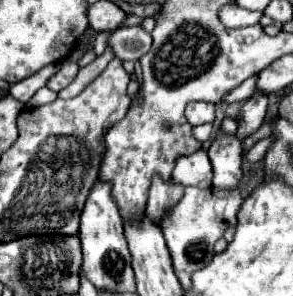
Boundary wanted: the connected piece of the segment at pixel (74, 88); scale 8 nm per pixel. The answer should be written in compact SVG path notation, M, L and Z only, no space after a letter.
M107 48L107 50L105 50L97 60L93 60L93 62L91 62L89 66L85 66L85 68L81 68L81 70L77 72L75 80L73 80L65 90L61 90L57 96L59 96L59 98L63 98L63 100L77 96L85 86L89 86L89 84L97 78L97 74L99 74L99 72L103 72L103 68L107 66L107 62L109 62L111 58L115 58L115 56L113 56L113 54L111 54L111 50Z

